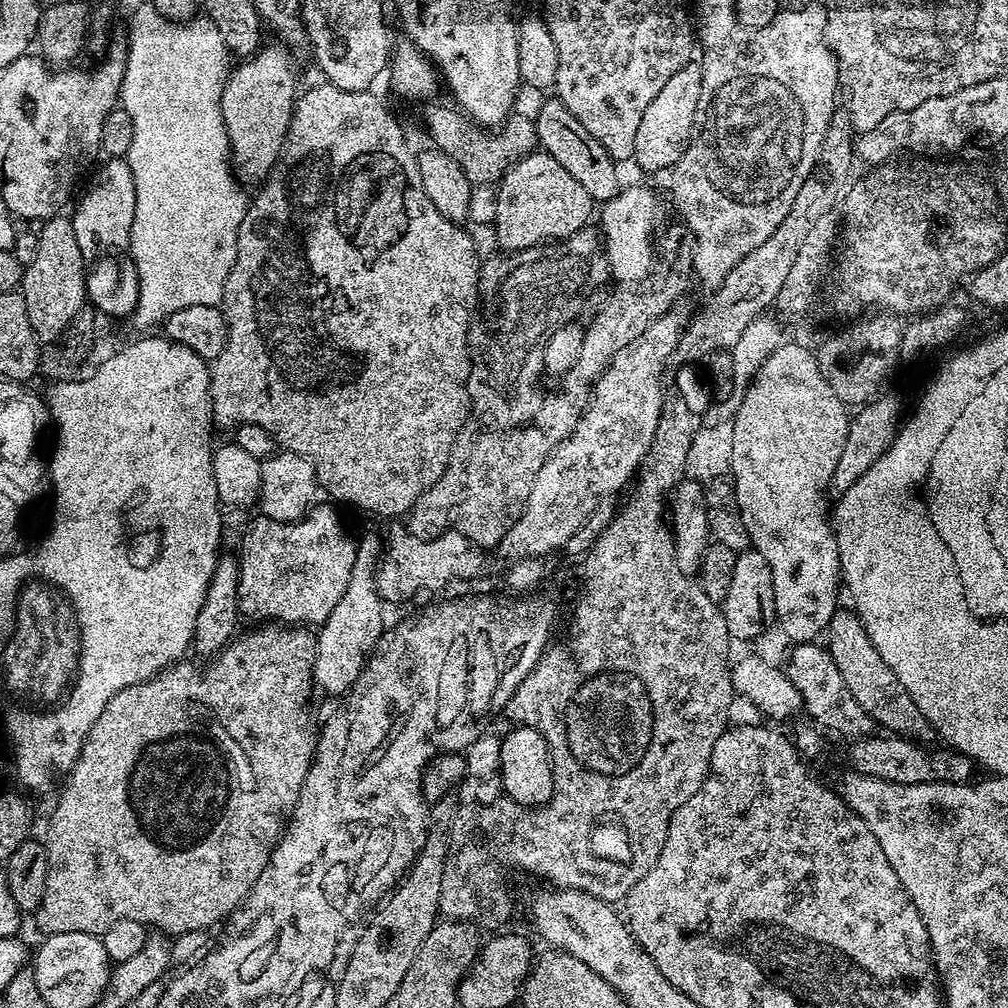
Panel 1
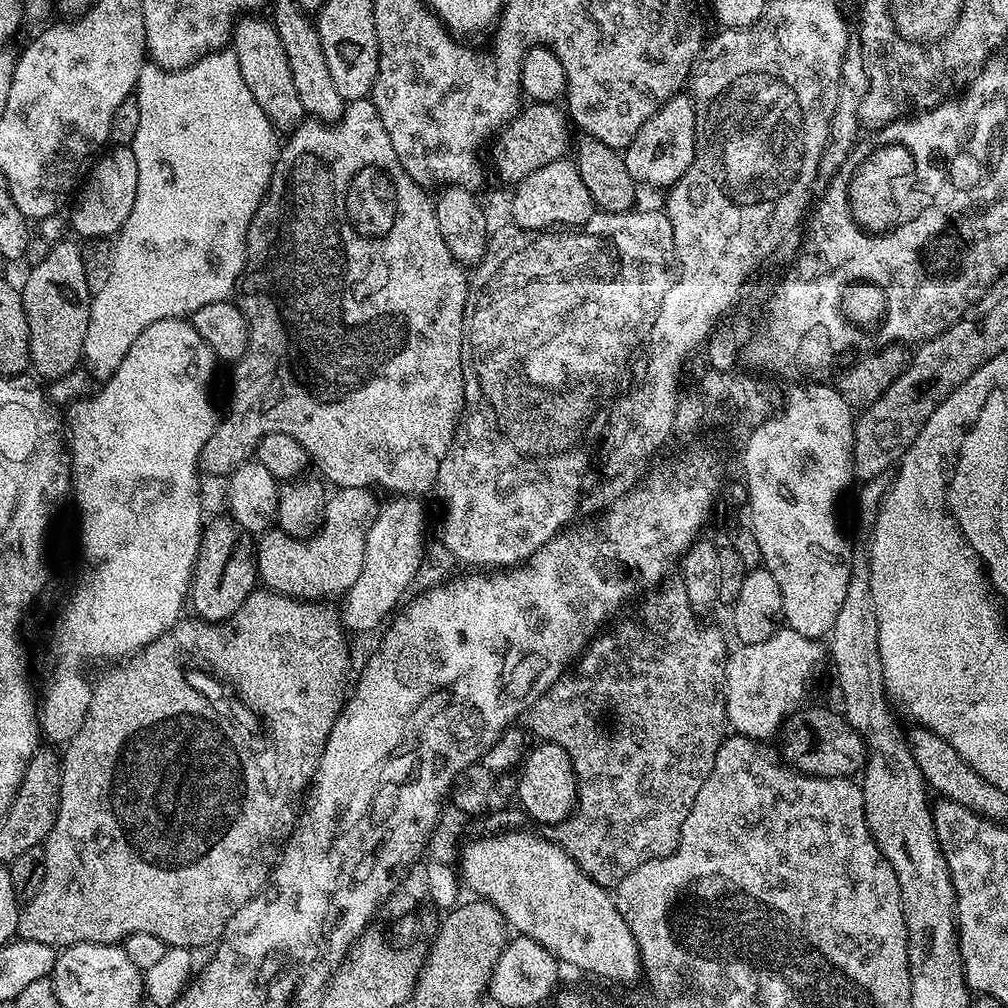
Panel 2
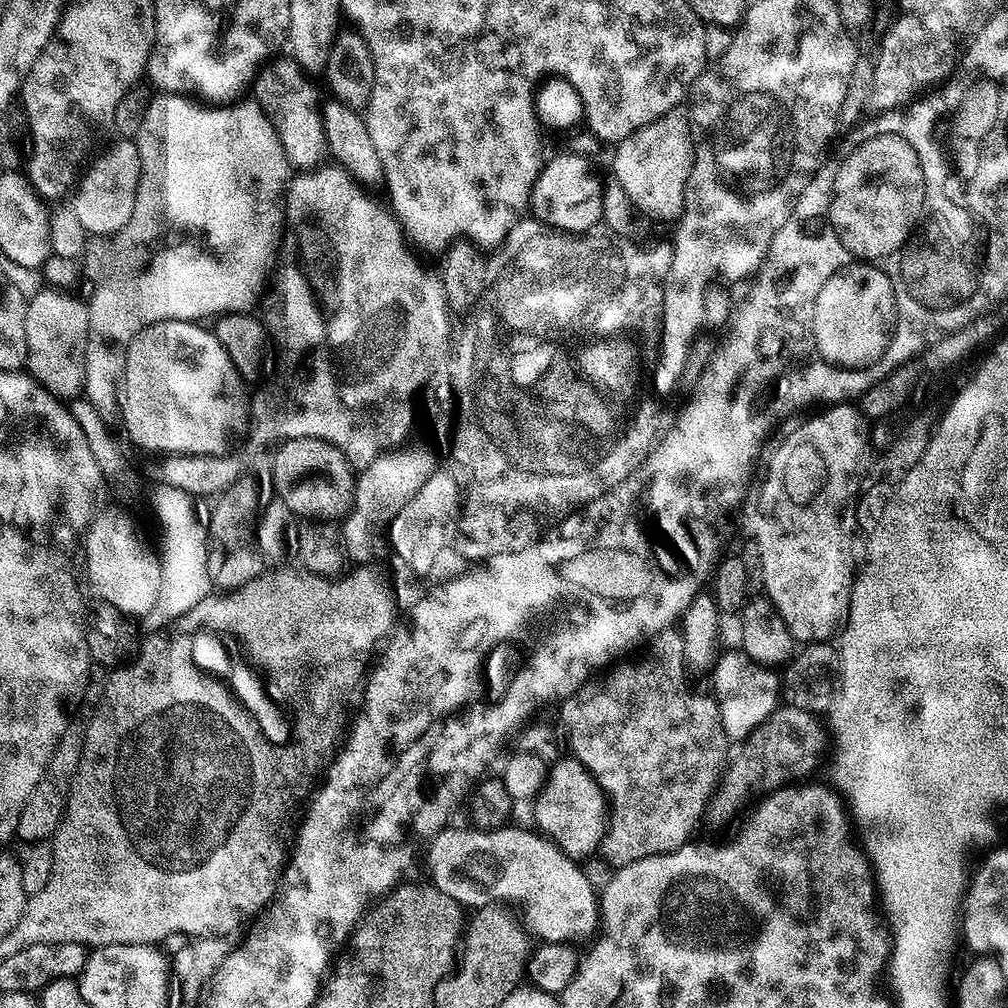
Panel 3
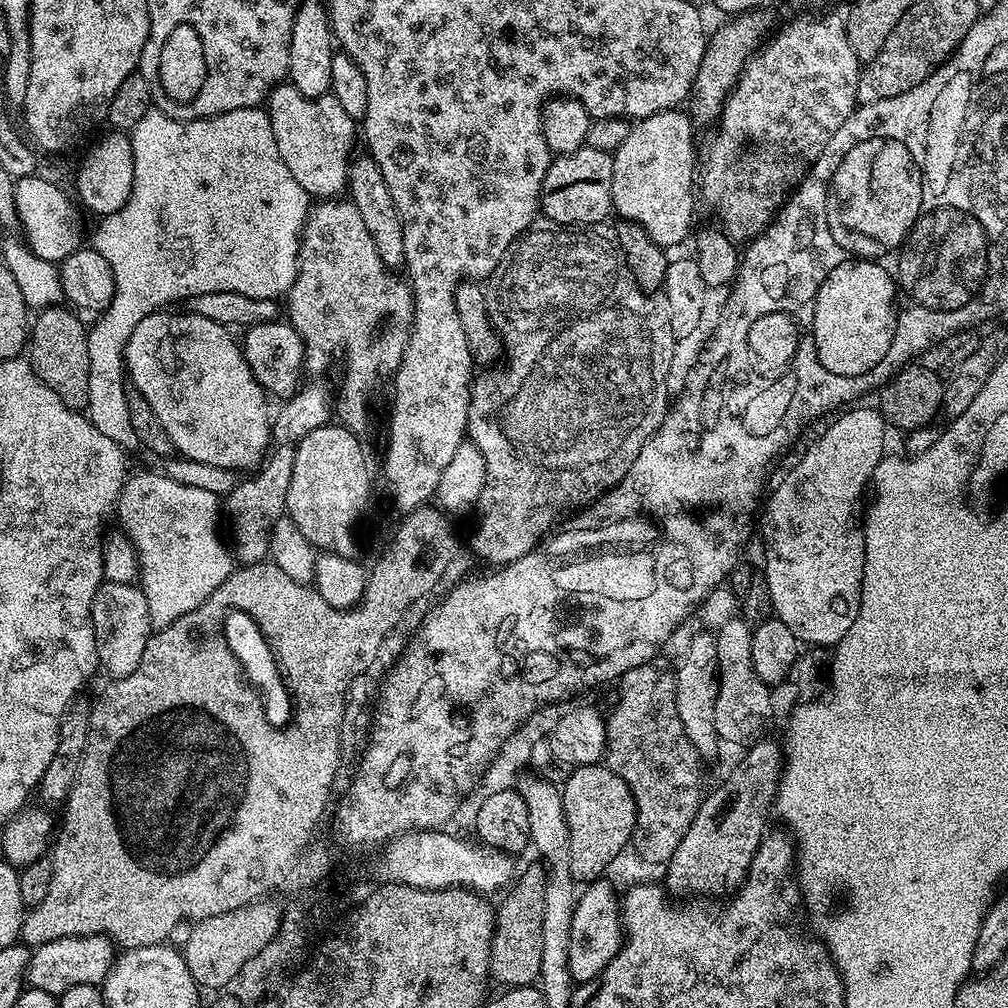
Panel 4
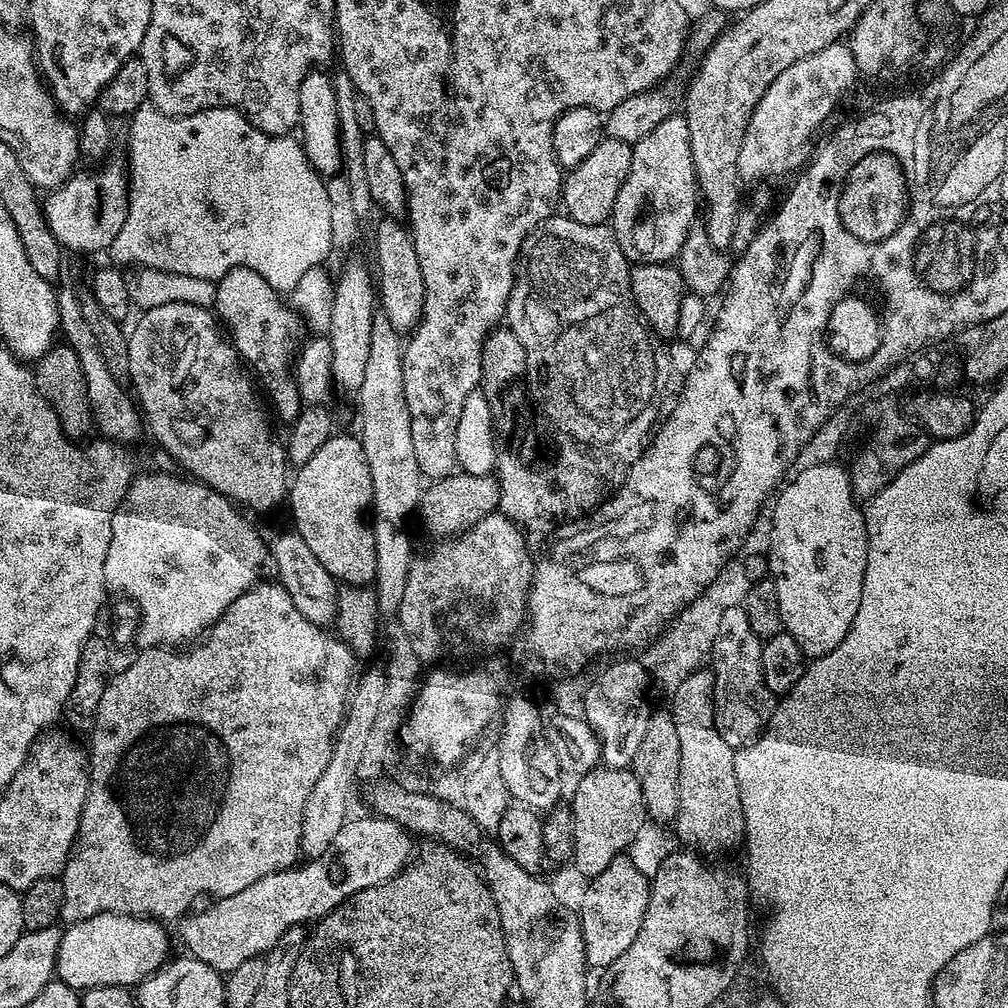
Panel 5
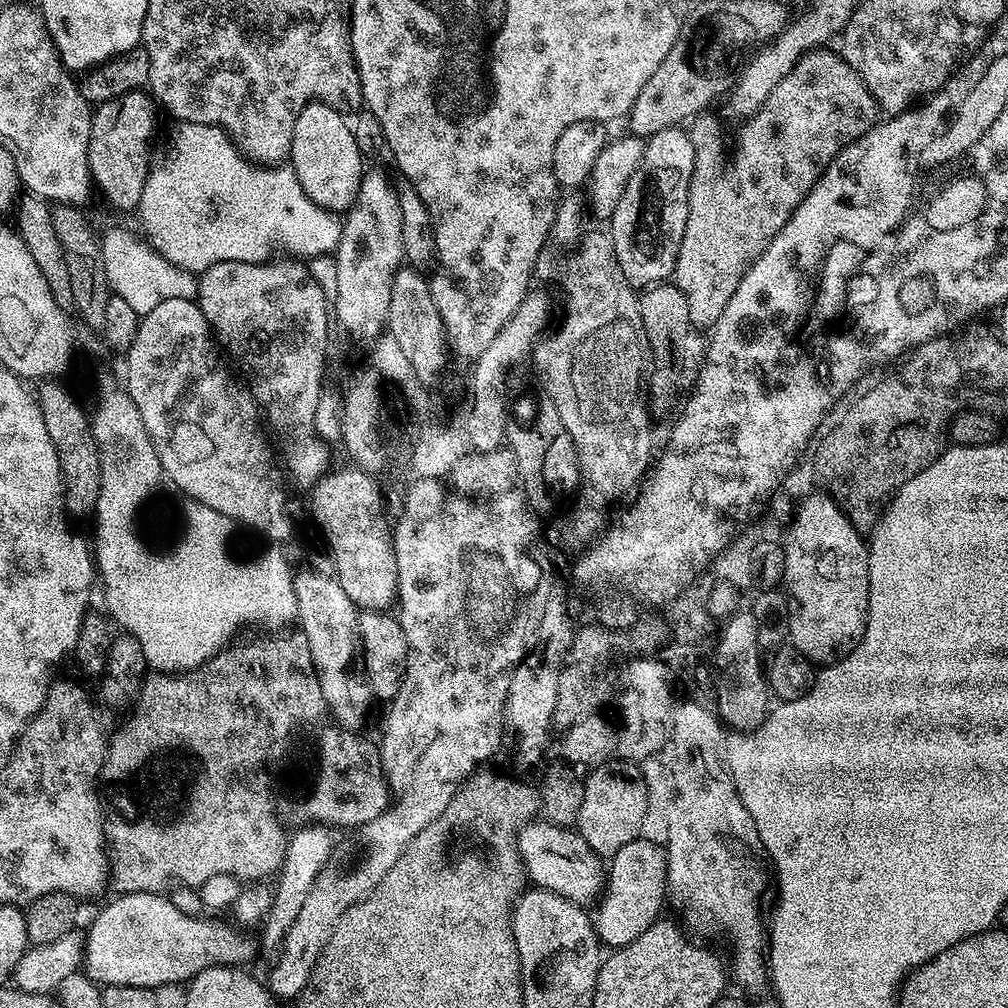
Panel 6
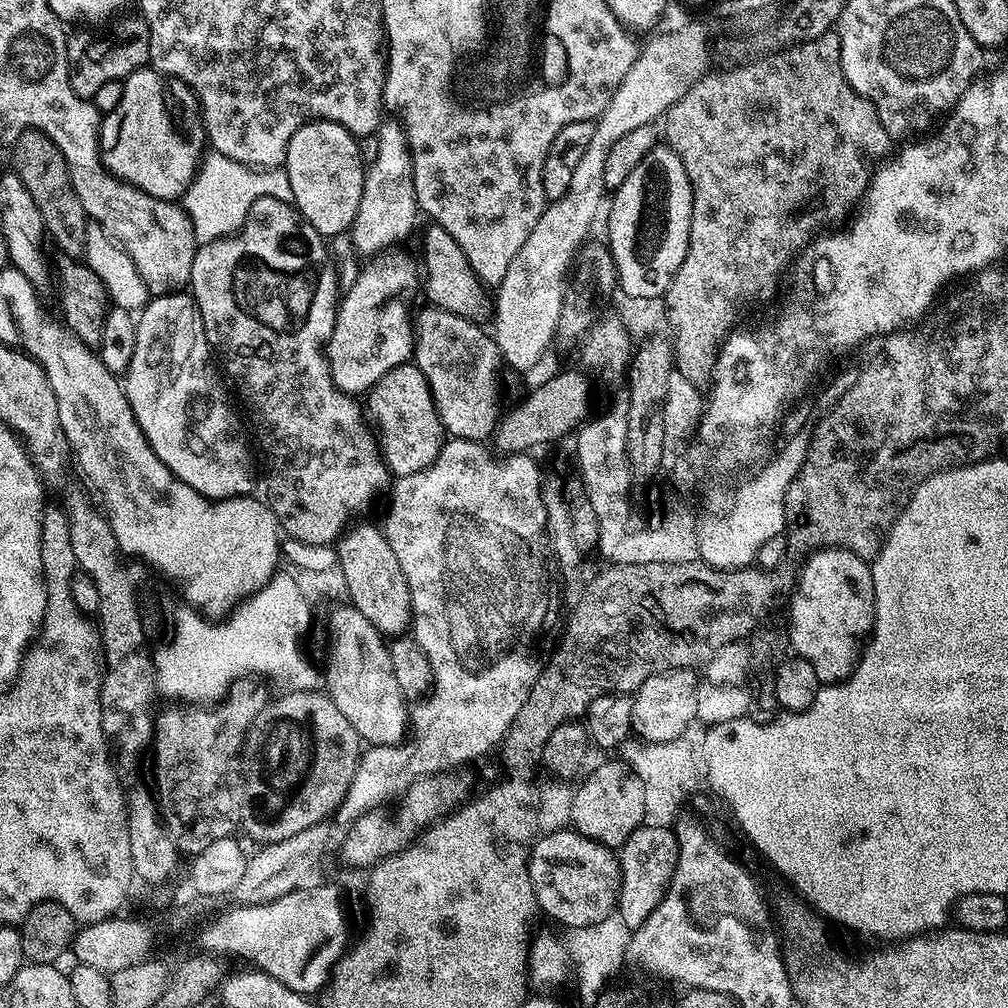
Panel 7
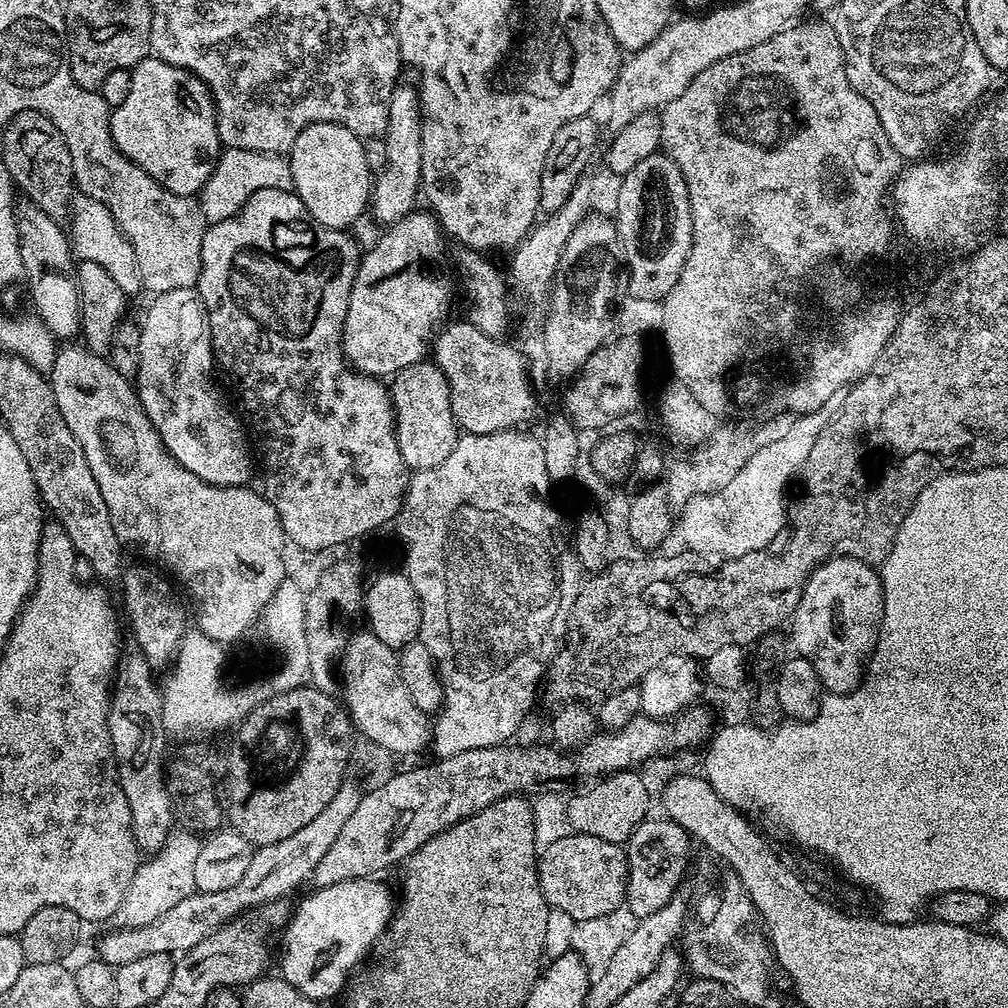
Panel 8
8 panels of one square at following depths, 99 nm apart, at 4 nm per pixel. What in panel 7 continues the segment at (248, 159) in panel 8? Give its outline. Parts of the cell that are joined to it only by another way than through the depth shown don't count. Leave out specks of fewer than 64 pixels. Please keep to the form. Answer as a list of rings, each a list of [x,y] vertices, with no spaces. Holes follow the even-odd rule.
[[[215,150],[208,153],[201,159],[196,176],[182,197],[182,207],[192,220],[192,229],[200,244],[238,233],[248,221],[250,210],[258,198],[273,196],[279,200],[291,201],[292,191],[287,172],[257,170],[234,162]]]

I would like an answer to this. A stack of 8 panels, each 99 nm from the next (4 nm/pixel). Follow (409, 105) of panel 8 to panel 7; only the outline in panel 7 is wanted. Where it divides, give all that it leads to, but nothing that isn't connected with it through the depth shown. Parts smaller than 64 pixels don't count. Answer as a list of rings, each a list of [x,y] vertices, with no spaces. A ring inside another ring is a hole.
[[[384,118],[374,133],[376,157],[370,160],[364,174],[362,202],[350,229],[352,244],[360,252],[384,252],[400,244],[412,232],[418,217],[412,155],[404,128],[395,118]]]

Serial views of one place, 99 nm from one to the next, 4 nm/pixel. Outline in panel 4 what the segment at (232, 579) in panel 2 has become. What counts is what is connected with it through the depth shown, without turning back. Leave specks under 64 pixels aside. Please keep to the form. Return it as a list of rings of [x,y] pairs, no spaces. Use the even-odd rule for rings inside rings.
[[[276,444],[272,450],[272,457],[257,476],[252,476],[233,488],[231,485],[226,492],[226,516],[228,512],[229,518],[232,519],[232,540],[236,543],[234,556],[244,566],[269,559],[268,547],[272,531],[281,516],[285,515],[288,506],[288,491],[294,474],[296,450],[291,444]]]

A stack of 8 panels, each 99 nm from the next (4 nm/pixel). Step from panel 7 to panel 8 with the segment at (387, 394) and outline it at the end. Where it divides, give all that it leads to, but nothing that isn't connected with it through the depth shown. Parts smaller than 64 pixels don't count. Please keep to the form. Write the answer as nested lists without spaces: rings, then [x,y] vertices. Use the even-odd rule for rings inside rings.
[[[428,358],[406,366],[391,377],[390,391],[392,415],[396,418],[396,441],[404,465],[412,472],[442,466],[462,432],[454,418],[450,390],[440,367]]]

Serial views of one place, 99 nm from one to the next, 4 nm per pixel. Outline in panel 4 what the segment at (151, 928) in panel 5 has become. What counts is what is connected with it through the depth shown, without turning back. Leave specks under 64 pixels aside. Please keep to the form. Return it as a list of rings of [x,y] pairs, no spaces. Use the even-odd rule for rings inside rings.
[[[63,936],[55,944],[35,945],[26,965],[26,980],[31,987],[59,998],[70,986],[103,985],[115,957],[116,946],[107,936]]]

